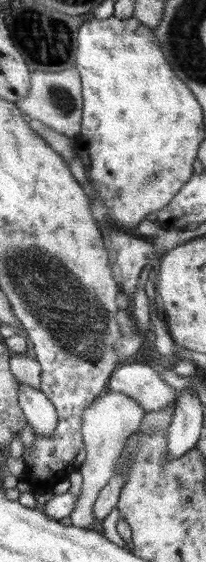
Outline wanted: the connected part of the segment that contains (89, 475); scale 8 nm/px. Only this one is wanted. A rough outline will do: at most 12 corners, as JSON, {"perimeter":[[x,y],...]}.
{"perimeter":[[107,391],[81,421],[86,459],[71,524],[89,529],[100,491],[146,410]]}

